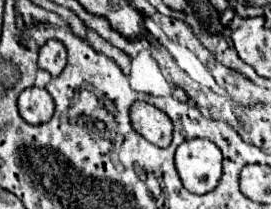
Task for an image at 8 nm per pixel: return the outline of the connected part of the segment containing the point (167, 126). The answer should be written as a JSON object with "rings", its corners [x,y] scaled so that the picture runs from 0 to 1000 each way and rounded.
{"rings":[[[502,483],[480,522],[487,608],[583,703],[620,703],[635,675],[635,579],[627,560],[539,483]]]}

